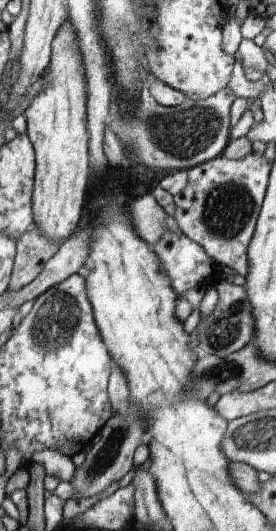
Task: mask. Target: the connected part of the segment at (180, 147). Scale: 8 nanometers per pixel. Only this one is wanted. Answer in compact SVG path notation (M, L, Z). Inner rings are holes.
M228 87L219 90L206 99L193 100L185 97L184 102L177 106L155 106L154 112L149 110L145 97L141 97L137 102L129 102L127 97L122 97L119 91L114 91L111 97L109 109L109 122L107 126L115 133L121 142L125 142L145 166L158 170L188 170L198 164L217 158L225 150L231 141L230 128L230 108L237 96Z

